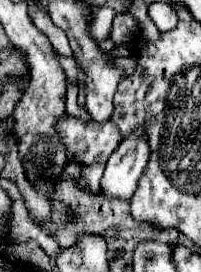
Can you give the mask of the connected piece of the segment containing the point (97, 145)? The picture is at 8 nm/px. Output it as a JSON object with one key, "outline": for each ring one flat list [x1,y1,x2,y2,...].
{"outline":[[66,116,64,120,60,120,60,124,58,124,56,128,58,128,60,138,62,138,62,140,66,142,66,146,68,146,68,156,74,158,74,160,80,160,80,162,84,164,78,182,80,182,82,186,90,186,92,190,100,188,100,178,102,178,102,172,104,172,104,164,106,164,108,156,110,156,110,154,118,148,118,144,122,142,122,136,120,136,120,130,116,128,116,124,112,124,112,122,104,122,104,124,90,122,90,124,84,124,80,118]]}

